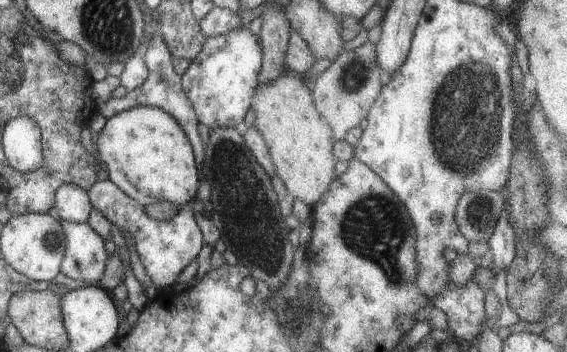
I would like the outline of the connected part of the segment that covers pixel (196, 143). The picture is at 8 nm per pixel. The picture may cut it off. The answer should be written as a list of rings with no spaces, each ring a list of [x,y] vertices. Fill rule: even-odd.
[[[156,32],[150,42],[146,44],[146,47],[141,51],[144,62],[149,70],[146,82],[135,88],[134,90],[129,90],[123,98],[110,97],[108,101],[100,105],[100,112],[106,118],[109,119],[111,116],[118,114],[126,109],[131,109],[137,106],[146,106],[149,107],[161,107],[162,110],[165,110],[168,114],[171,114],[180,126],[186,132],[190,144],[194,150],[196,164],[198,164],[198,176],[202,177],[202,169],[205,165],[205,143],[202,142],[202,138],[198,133],[198,117],[194,112],[194,107],[188,94],[184,92],[184,88],[181,85],[181,76],[176,73],[174,66],[172,65],[172,60],[174,58],[173,54],[170,52],[170,48],[166,46],[164,38]]]

